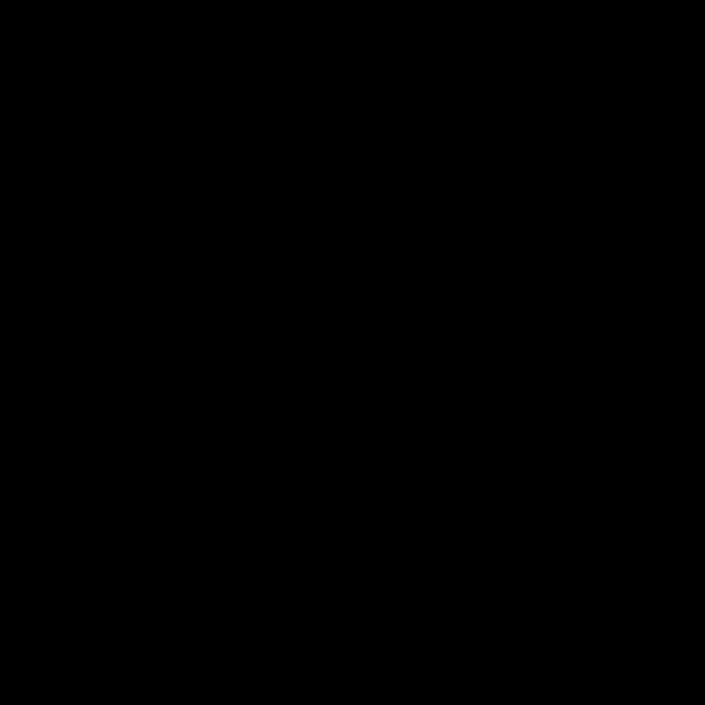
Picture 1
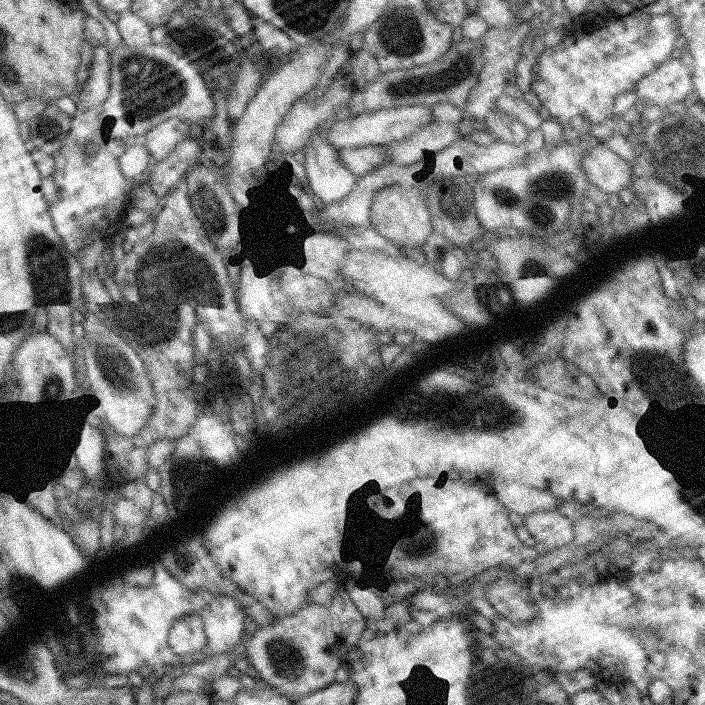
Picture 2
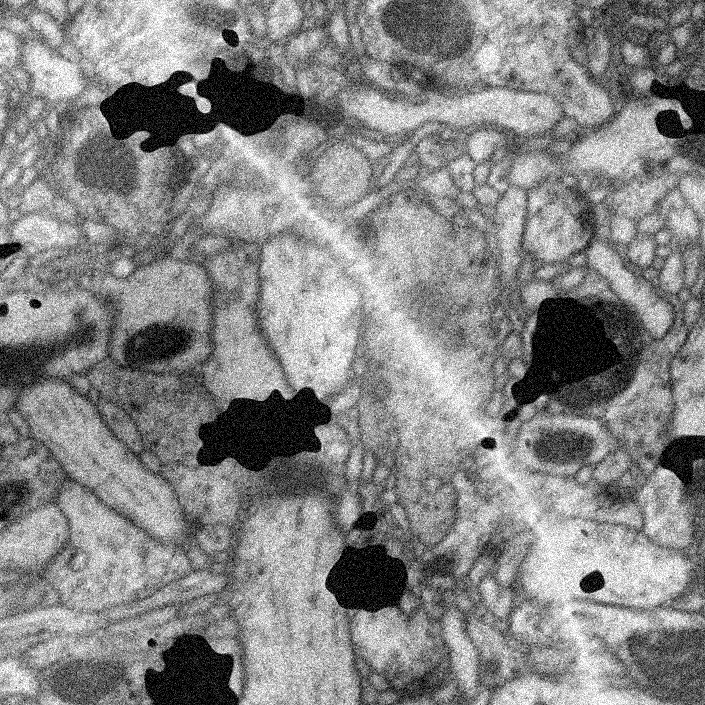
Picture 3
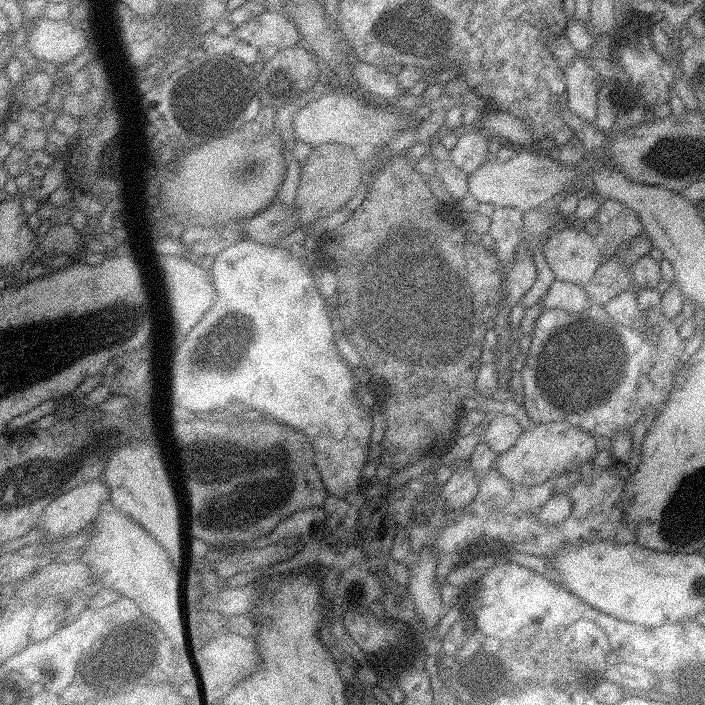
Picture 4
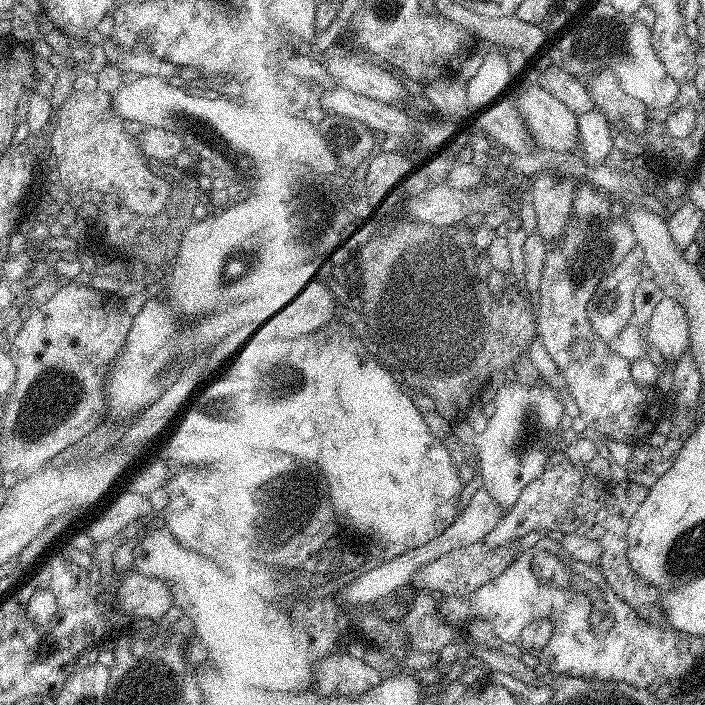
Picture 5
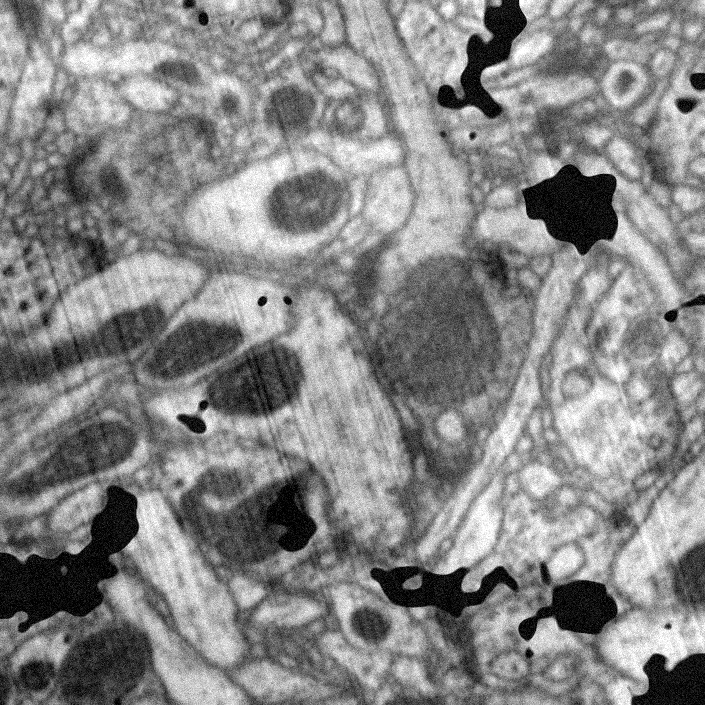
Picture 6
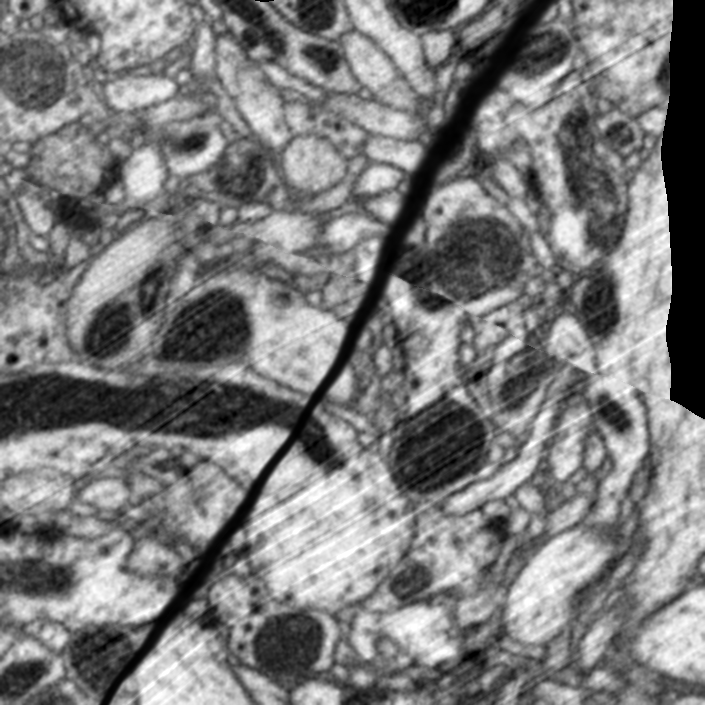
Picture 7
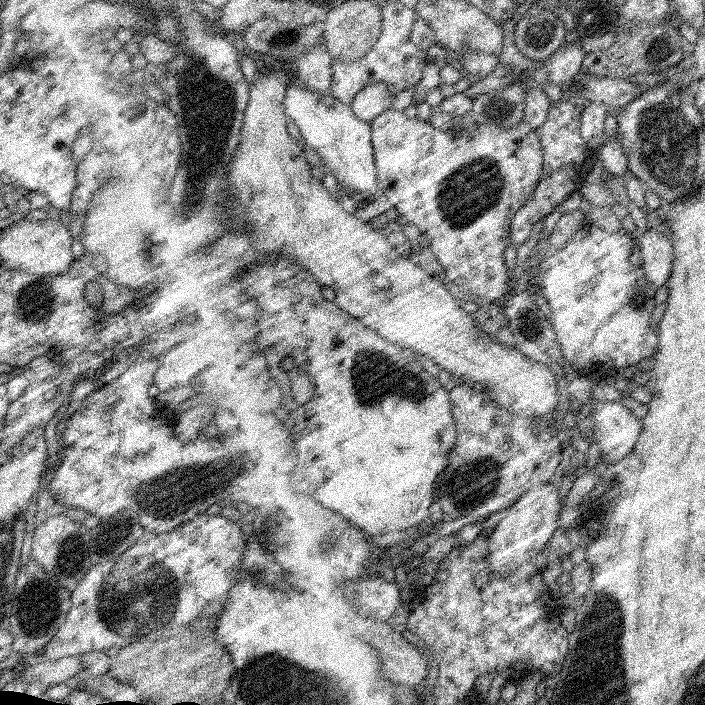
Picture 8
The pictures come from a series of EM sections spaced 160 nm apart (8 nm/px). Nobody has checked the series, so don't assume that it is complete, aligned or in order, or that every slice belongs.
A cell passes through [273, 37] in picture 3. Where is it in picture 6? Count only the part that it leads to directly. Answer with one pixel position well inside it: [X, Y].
[350, 67]

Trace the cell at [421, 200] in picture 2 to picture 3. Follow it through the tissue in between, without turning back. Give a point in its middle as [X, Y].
[342, 173]

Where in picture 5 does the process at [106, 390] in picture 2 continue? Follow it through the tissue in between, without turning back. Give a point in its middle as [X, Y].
[609, 309]

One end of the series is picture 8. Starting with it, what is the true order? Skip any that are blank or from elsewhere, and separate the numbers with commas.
8, 7, 2, 5, 6, 4, 3

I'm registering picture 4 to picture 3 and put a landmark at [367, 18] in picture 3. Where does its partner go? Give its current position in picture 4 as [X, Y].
[358, 29]

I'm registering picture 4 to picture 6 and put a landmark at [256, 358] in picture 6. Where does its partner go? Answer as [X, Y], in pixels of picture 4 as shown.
[202, 339]

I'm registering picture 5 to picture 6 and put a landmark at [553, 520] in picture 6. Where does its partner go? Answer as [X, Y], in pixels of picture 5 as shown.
[572, 487]

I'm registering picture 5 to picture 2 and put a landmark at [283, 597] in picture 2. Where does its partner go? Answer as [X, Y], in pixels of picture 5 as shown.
[404, 582]

